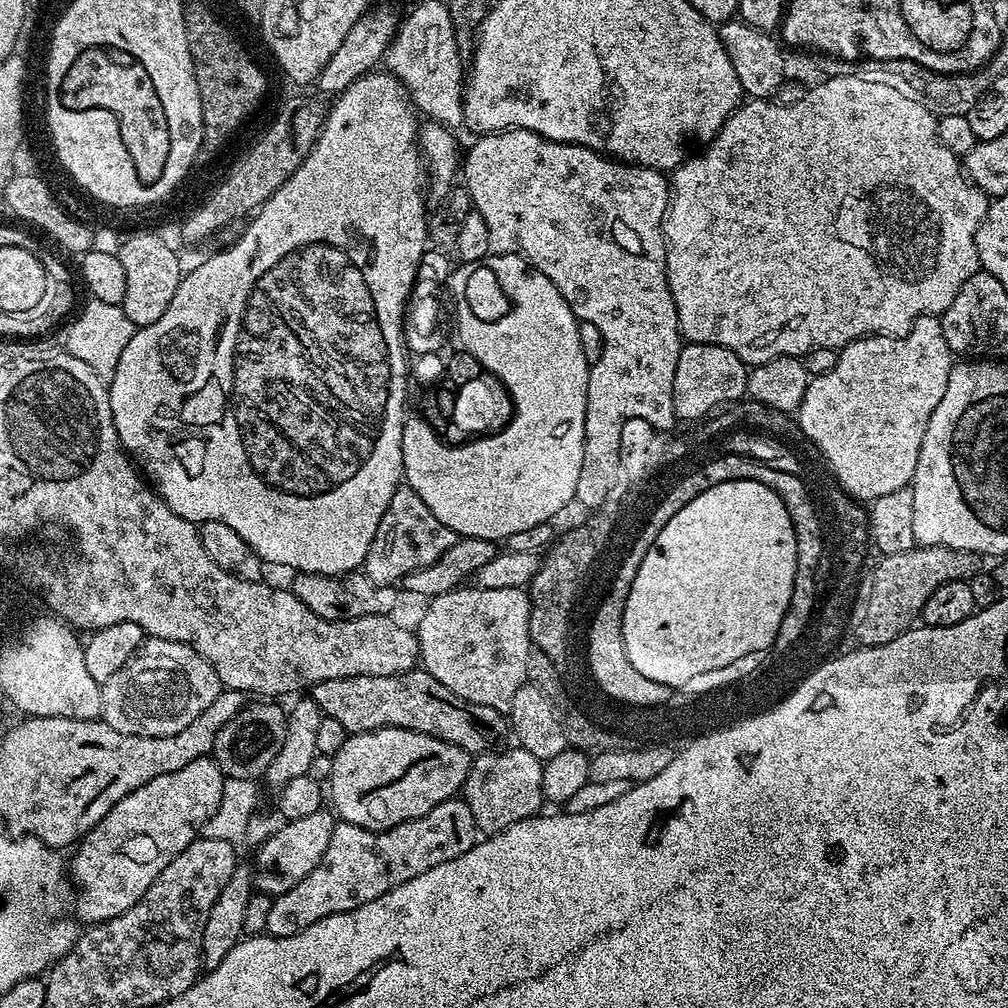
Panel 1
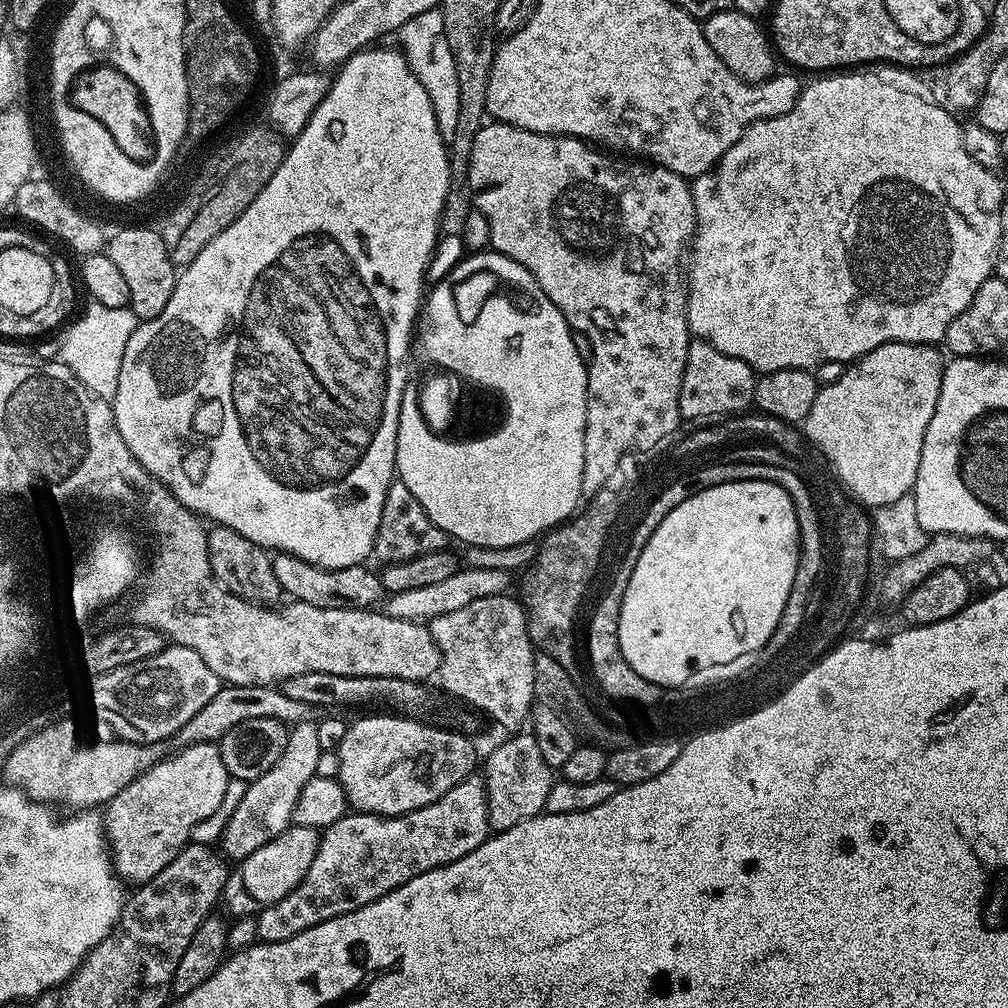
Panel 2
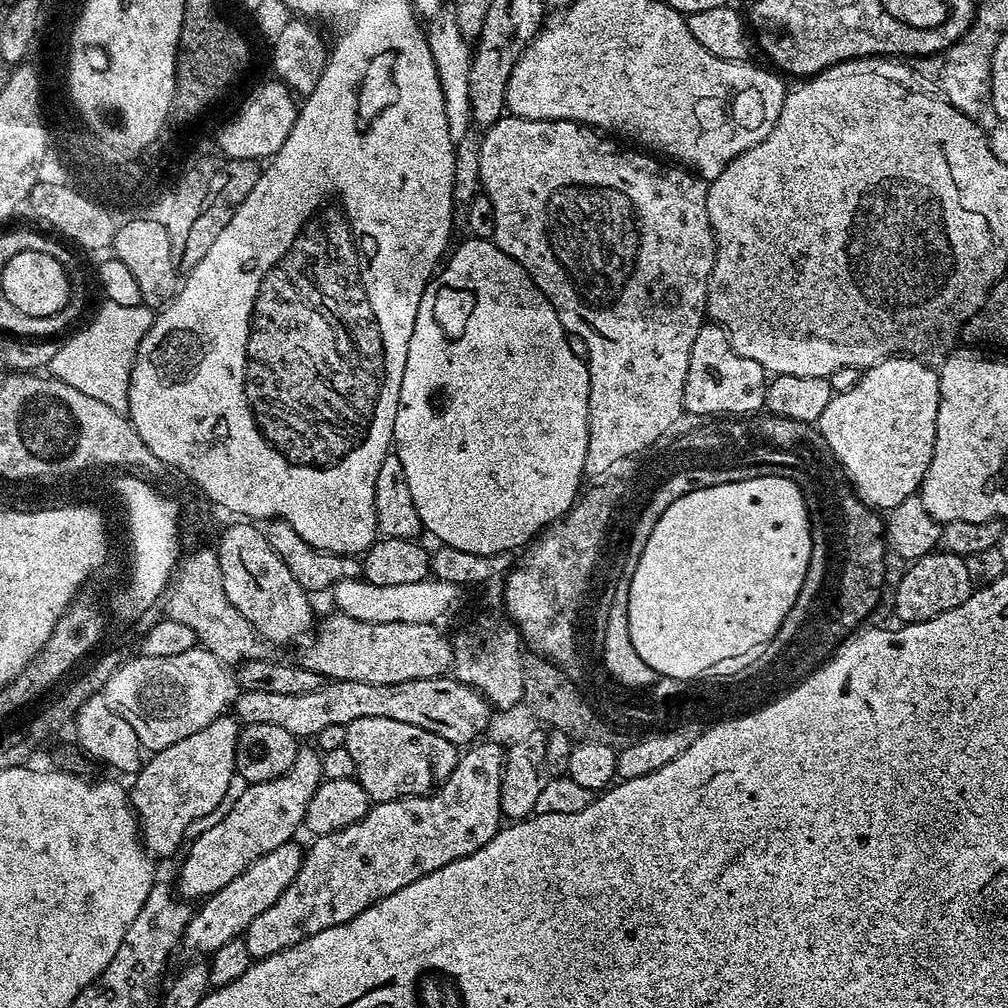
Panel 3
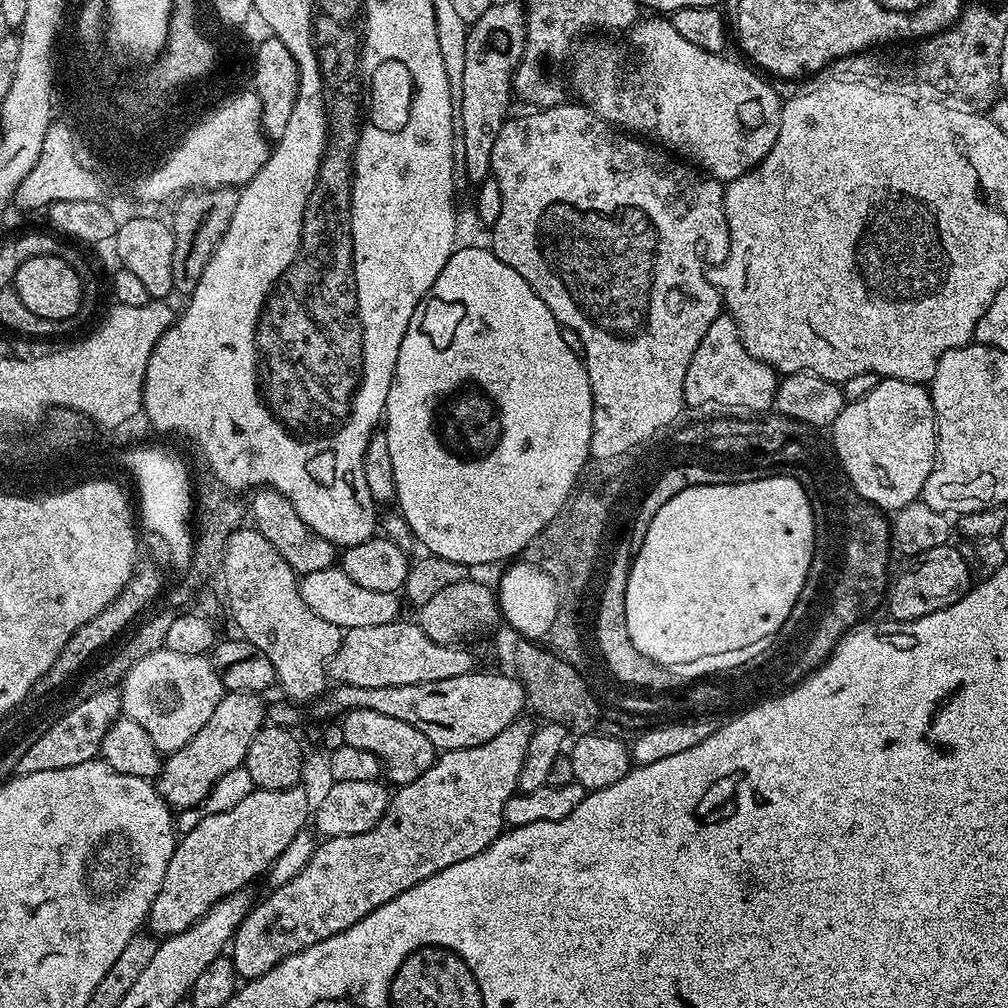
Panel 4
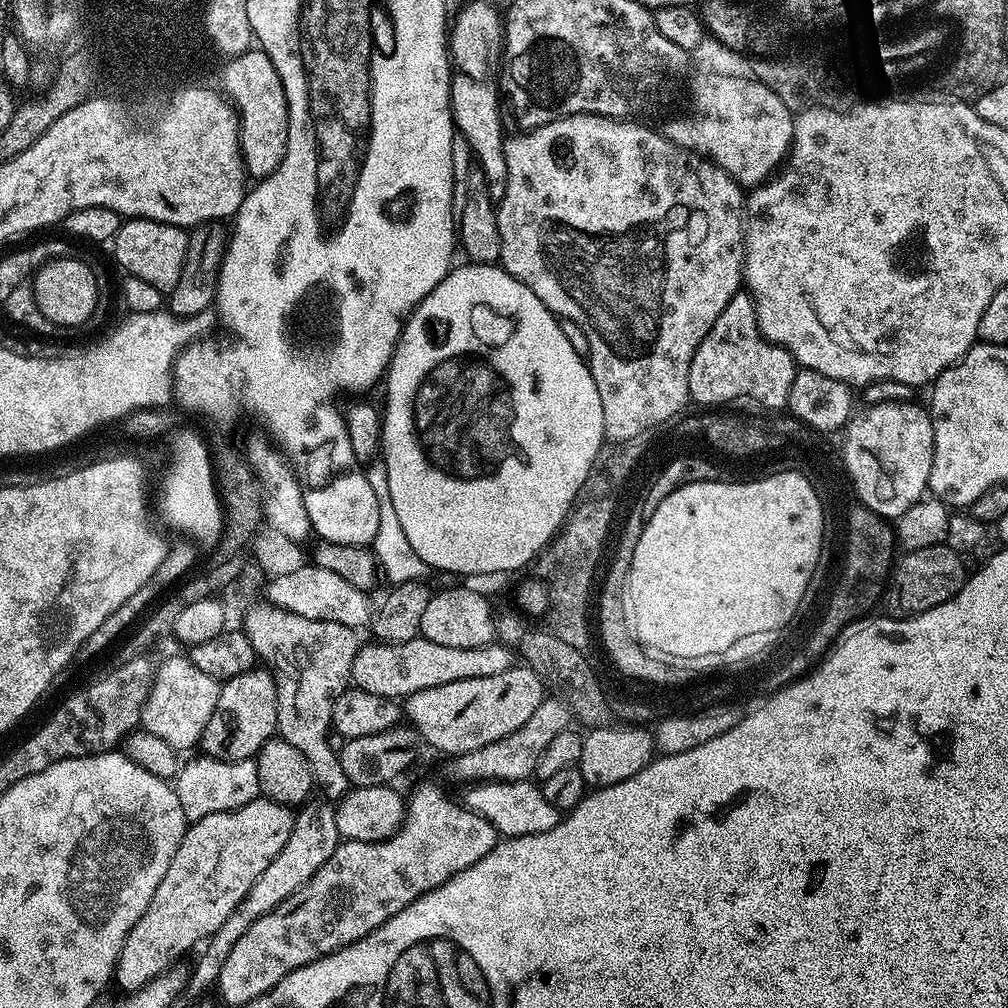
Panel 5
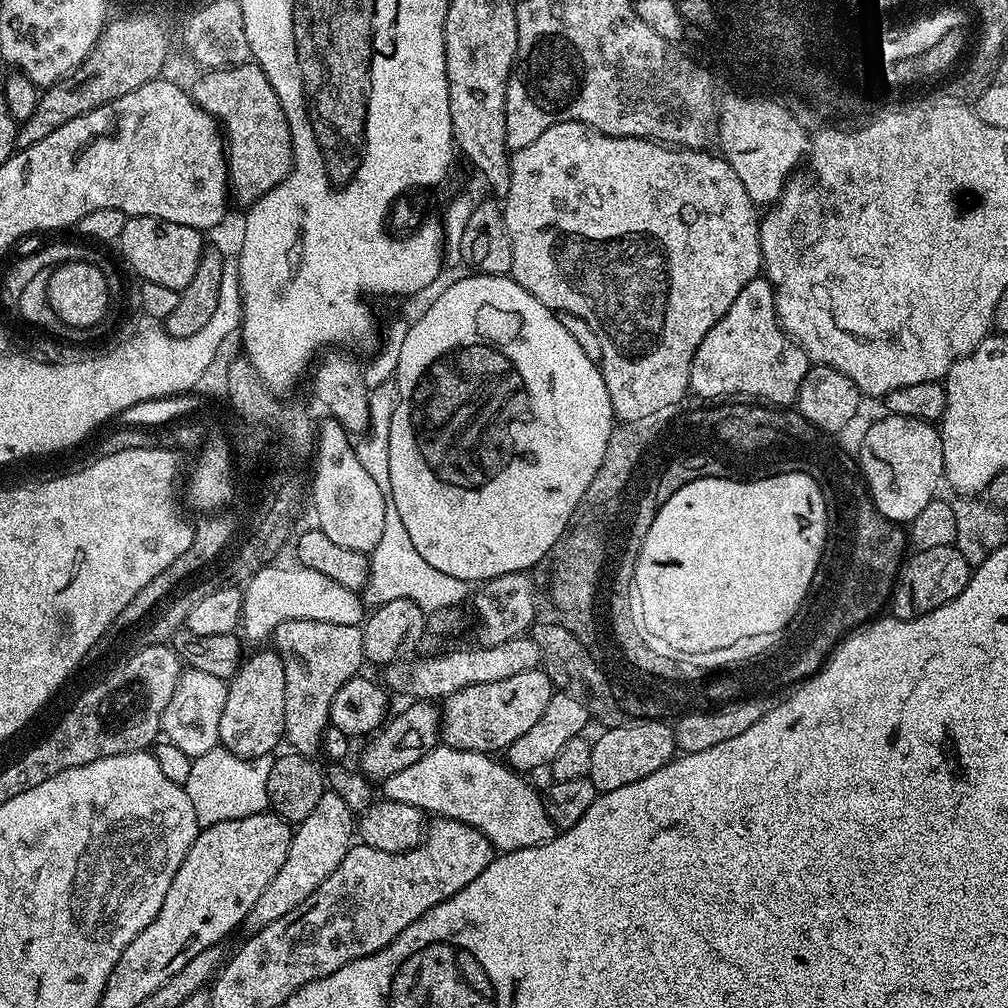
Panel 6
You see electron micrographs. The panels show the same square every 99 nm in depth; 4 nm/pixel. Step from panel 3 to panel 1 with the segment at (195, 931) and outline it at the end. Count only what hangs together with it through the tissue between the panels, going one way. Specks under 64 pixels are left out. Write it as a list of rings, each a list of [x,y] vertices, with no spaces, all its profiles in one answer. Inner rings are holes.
[[[321,810],[314,814],[306,814],[306,818],[298,818],[281,823],[281,828],[261,846],[256,852],[254,863],[254,888],[257,893],[267,894],[273,898],[286,894],[318,862],[322,862],[322,854],[326,846],[330,846],[330,834],[334,827],[334,816],[331,811]]]

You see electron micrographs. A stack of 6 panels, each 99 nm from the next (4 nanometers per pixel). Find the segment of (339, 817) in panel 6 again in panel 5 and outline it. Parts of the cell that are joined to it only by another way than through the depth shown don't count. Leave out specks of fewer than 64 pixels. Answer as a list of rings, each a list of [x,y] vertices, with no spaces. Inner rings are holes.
[[[328,802],[312,803],[305,803],[295,813],[290,838],[286,838],[286,846],[282,846],[278,858],[274,858],[274,862],[270,862],[270,866],[266,866],[266,870],[262,870],[258,882],[254,882],[254,886],[250,886],[250,890],[246,890],[246,898],[242,898],[242,902],[238,902],[238,906],[234,906],[230,918],[226,918],[226,922],[222,922],[222,926],[218,926],[216,933],[208,937],[203,945],[204,953],[197,958],[196,965],[190,968],[188,981],[184,984],[183,999],[185,1001],[201,999],[205,994],[201,992],[200,988],[207,993],[208,990],[204,984],[210,988],[213,987],[208,980],[211,980],[213,984],[219,981],[222,966],[226,966],[226,958],[230,954],[230,950],[234,950],[238,938],[242,938],[242,934],[246,934],[246,930],[250,930],[250,926],[254,926],[254,922],[258,922],[258,918],[262,918],[262,914],[270,914],[270,910],[274,910],[274,906],[286,902],[286,898],[290,898],[290,894],[294,894],[299,888],[306,886],[306,882],[310,882],[310,878],[314,878],[314,874],[318,874],[318,869],[326,863],[326,858],[330,858],[330,854],[334,854],[334,850],[342,843],[338,834],[335,807]]]

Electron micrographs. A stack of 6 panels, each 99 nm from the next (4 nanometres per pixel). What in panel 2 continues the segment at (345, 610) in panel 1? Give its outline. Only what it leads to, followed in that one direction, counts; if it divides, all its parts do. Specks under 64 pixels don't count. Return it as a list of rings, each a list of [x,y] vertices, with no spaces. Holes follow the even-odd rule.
[[[280,550],[272,556],[274,576],[278,578],[281,591],[293,601],[301,600],[319,608],[369,608],[385,599],[386,593],[380,581],[379,571],[371,572],[364,564],[345,568],[320,568],[317,564],[292,556]]]

